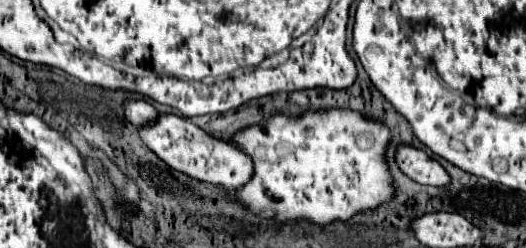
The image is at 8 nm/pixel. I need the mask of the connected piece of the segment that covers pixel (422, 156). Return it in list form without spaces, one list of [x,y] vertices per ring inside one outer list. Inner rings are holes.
[[[400,144],[396,148],[396,164],[408,178],[412,178],[418,184],[446,186],[450,182],[446,170],[420,148]]]

